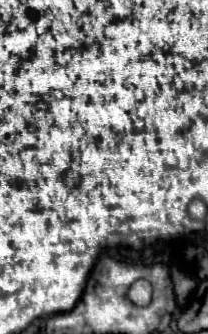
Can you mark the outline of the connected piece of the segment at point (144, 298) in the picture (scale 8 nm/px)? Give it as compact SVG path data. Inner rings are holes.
M137 280L129 290L129 300L137 306L149 306L151 302L151 284L147 280Z

